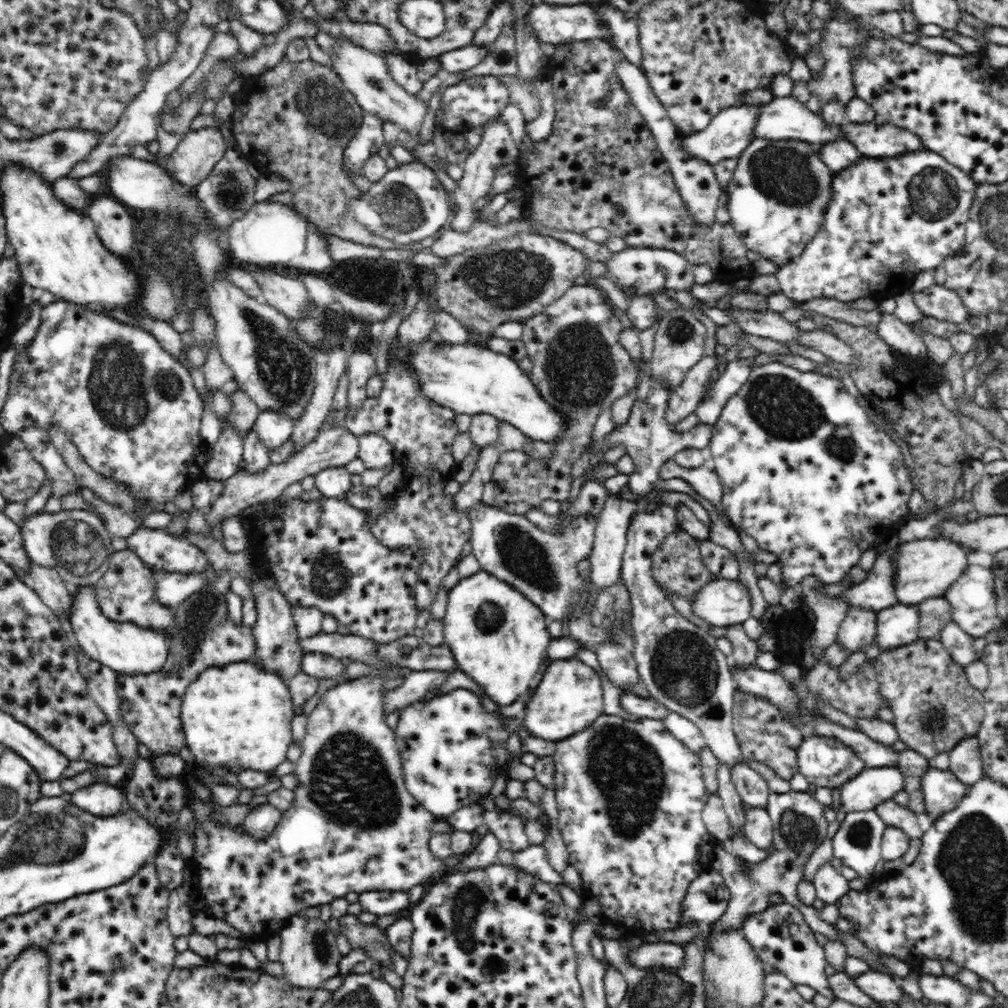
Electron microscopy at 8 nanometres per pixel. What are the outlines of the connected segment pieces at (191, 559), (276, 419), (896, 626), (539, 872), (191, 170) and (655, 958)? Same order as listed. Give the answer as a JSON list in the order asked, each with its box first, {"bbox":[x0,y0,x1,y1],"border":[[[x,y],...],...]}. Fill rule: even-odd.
[{"bbox":[126,529,210,572],"border":[[[138,529],[126,538],[126,548],[131,550],[150,567],[168,572],[204,572],[210,565],[206,555],[186,539],[186,535],[168,534],[164,529]]]},{"bbox":[253,410,294,452],"border":[[[260,410],[258,418],[253,426],[260,441],[268,448],[269,452],[276,451],[286,443],[293,433],[294,420],[286,416],[284,412],[273,410]]]},{"bbox":[875,603,919,651],"border":[[[896,603],[877,611],[875,642],[881,651],[915,642],[918,636],[919,608]]]},{"bbox":[513,845,564,885],"border":[[[529,845],[524,850],[513,856],[515,866],[534,878],[540,878],[542,882],[554,885],[564,884],[561,873],[550,867],[546,861],[546,853],[542,845]]]},{"bbox":[166,127,226,189],"border":[[[204,127],[188,131],[183,135],[167,160],[166,171],[170,172],[178,183],[195,189],[196,186],[206,181],[208,174],[211,174],[214,170],[214,166],[222,161],[226,148],[226,139],[216,127]]]},{"bbox":[626,943,685,968],"border":[[[642,943],[626,954],[632,966],[648,968],[650,966],[679,967],[685,959],[681,945],[674,943]]]}]

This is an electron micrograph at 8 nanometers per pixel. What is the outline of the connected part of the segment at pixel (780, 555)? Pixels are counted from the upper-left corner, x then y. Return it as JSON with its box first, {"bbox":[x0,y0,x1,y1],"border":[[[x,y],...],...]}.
{"bbox":[710,361,914,587],"border":[[[778,361],[757,366],[748,376],[748,380],[744,382],[744,386],[726,402],[718,422],[712,425],[711,433],[710,450],[714,458],[715,471],[723,486],[722,504],[727,511],[727,516],[730,522],[749,534],[761,550],[776,554],[777,561],[782,566],[783,580],[787,586],[798,587],[799,583],[808,576],[817,576],[823,584],[839,583],[850,572],[850,569],[860,562],[860,556],[866,552],[866,549],[874,547],[882,536],[888,536],[890,525],[894,534],[899,521],[909,516],[908,500],[912,496],[914,485],[912,485],[912,477],[904,461],[904,454],[892,441],[890,435],[884,431],[884,428],[878,427],[868,419],[864,408],[858,404],[856,397],[848,393],[841,379],[828,377],[815,371],[798,371]]]}

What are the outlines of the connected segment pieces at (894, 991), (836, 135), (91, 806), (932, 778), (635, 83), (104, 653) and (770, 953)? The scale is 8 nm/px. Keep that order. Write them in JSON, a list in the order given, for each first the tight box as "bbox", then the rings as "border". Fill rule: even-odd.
[{"bbox":[852,970,904,1004],"border":[[[869,970],[857,977],[852,977],[852,979],[854,979],[854,983],[858,985],[862,992],[876,1001],[900,1004],[902,996],[904,996],[898,980],[880,971]]]},{"bbox":[753,95,843,145],"border":[[[792,95],[776,96],[771,102],[761,106],[761,112],[753,130],[753,138],[765,138],[770,141],[801,140],[821,145],[843,139],[842,127],[842,124],[830,126],[827,122],[823,122],[820,113],[812,113],[807,109],[806,104],[800,103]]]},{"bbox":[71,783,128,817],"border":[[[106,783],[92,784],[76,790],[71,794],[71,801],[82,810],[107,817],[128,809],[128,801],[121,785],[112,786]]]},{"bbox":[921,766,970,828],"border":[[[932,766],[924,771],[921,784],[925,801],[922,815],[926,818],[929,828],[941,814],[956,808],[970,790],[970,787],[958,781],[952,771]]]},{"bbox":[615,57,724,227],"border":[[[622,57],[615,64],[615,75],[621,81],[624,90],[631,96],[635,107],[642,113],[643,118],[650,128],[650,132],[654,137],[658,151],[662,158],[666,160],[671,168],[675,185],[680,192],[682,201],[686,203],[686,209],[690,212],[690,217],[702,225],[702,227],[712,227],[719,218],[716,215],[718,202],[724,190],[720,188],[720,184],[714,175],[712,165],[699,158],[691,156],[683,150],[683,138],[685,134],[668,118],[666,109],[650,88],[650,83],[644,74],[644,70],[632,64],[628,59]]]},{"bbox":[69,585,169,676],"border":[[[84,585],[76,589],[69,620],[76,640],[92,661],[108,666],[118,676],[147,676],[163,670],[169,654],[168,635],[164,631],[132,622],[114,622],[98,608],[95,586]]]},{"bbox":[742,902,836,1001],"border":[[[789,902],[770,904],[766,910],[746,916],[742,934],[765,965],[766,973],[780,972],[795,985],[810,986],[818,994],[833,1001],[836,999],[830,989],[829,976],[824,973],[826,966],[829,966],[824,956],[824,947],[818,945],[814,938],[815,933],[795,906]]]}]

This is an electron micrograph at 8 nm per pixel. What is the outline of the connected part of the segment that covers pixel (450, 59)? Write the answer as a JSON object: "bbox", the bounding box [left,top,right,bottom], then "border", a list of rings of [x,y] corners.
{"bbox":[438,45,490,74],"border":[[[468,45],[458,50],[450,50],[438,56],[441,62],[440,74],[456,73],[478,66],[490,54],[490,45],[476,47]]]}

